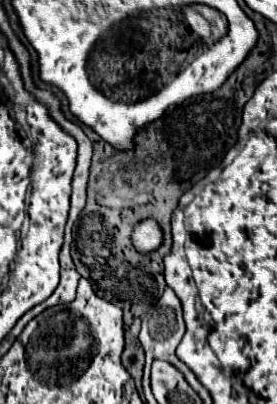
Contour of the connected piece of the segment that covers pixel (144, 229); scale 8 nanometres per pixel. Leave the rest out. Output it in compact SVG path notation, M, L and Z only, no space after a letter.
M151 219L139 221L139 225L131 233L131 243L133 243L135 251L139 251L143 255L159 249L159 245L163 243L163 231L159 229L159 223L151 221Z

